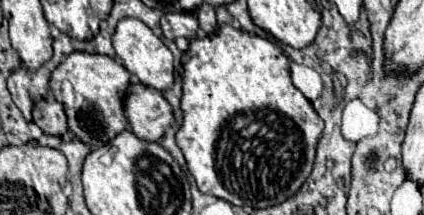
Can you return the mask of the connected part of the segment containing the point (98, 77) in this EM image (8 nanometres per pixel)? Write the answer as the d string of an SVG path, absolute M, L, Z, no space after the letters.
M72 53L66 61L62 61L50 79L50 91L62 101L62 81L70 81L74 89L74 105L66 107L68 129L74 139L84 141L90 149L98 149L100 145L108 145L112 137L128 129L128 119L124 115L124 97L128 87L132 85L132 75L106 55L88 55L88 53Z

